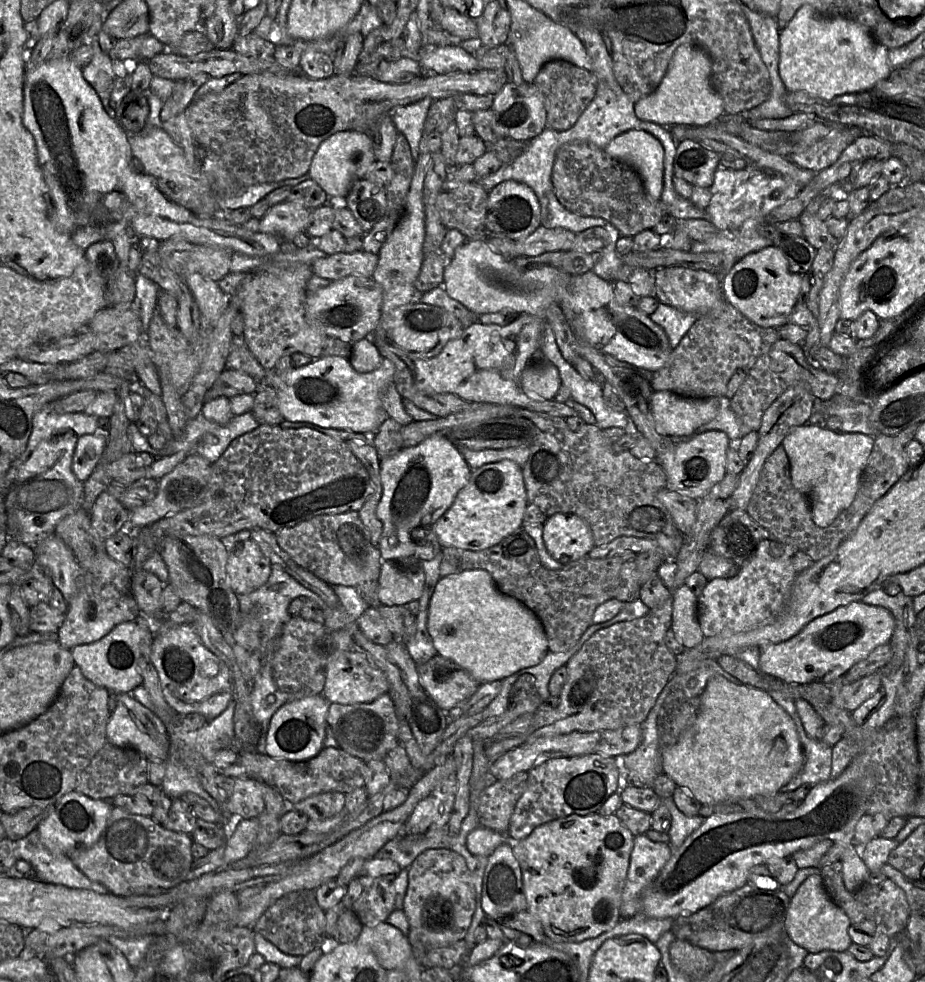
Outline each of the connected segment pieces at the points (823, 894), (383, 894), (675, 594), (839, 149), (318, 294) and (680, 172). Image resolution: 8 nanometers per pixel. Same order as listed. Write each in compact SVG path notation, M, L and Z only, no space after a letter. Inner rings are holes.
M821 874L809 876L791 899L785 921L788 936L810 953L824 950L846 951L852 944L848 929L851 922L845 912L829 897Z
M375 878L371 885L363 888L352 910L363 925L386 922L395 910L395 889L392 882L384 878Z
M683 585L671 593L673 599L672 623L670 629L686 648L693 648L704 640L697 618L697 597Z
M839 126L802 152L785 158L801 168L817 173L835 163L841 153L862 135L869 134L859 127Z
M347 277L330 282L314 293L308 293L305 300L307 317L325 336L354 343L370 337L381 318L383 302L382 288L371 278Z
M686 139L677 144L674 173L693 186L710 188L719 164L718 153L700 143Z

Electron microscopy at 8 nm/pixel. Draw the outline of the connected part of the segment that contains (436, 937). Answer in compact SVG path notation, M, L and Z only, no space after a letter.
M450 848L430 849L421 853L408 868L408 886L402 909L409 923L406 936L419 965L426 951L462 940L475 912L475 889L465 859Z

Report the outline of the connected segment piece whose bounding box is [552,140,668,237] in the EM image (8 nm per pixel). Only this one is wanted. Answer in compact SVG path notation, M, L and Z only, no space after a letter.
M577 140L562 145L556 153L552 170L552 184L558 201L569 211L582 216L599 217L613 224L621 235L634 237L652 229L668 214L661 200L653 199L647 192L643 179L632 167L609 156L603 148L589 141Z

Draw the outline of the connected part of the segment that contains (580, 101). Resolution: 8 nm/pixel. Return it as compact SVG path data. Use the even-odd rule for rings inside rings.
M557 59L548 61L543 65L534 84L544 96L547 127L563 131L571 128L576 123L594 99L598 80L592 71L578 67L568 61Z

